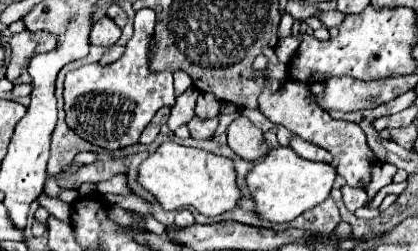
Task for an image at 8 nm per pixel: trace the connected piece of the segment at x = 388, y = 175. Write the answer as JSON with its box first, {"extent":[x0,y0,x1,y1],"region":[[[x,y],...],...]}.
{"extent":[364,161,398,201],"region":[[[376,161],[376,163],[372,165],[370,181],[368,181],[368,185],[364,187],[366,193],[368,193],[368,201],[372,201],[372,199],[376,197],[376,193],[378,193],[382,187],[386,187],[386,185],[392,183],[392,177],[396,175],[396,171],[398,171],[398,169],[396,169],[394,165],[390,165],[390,163]]]}

